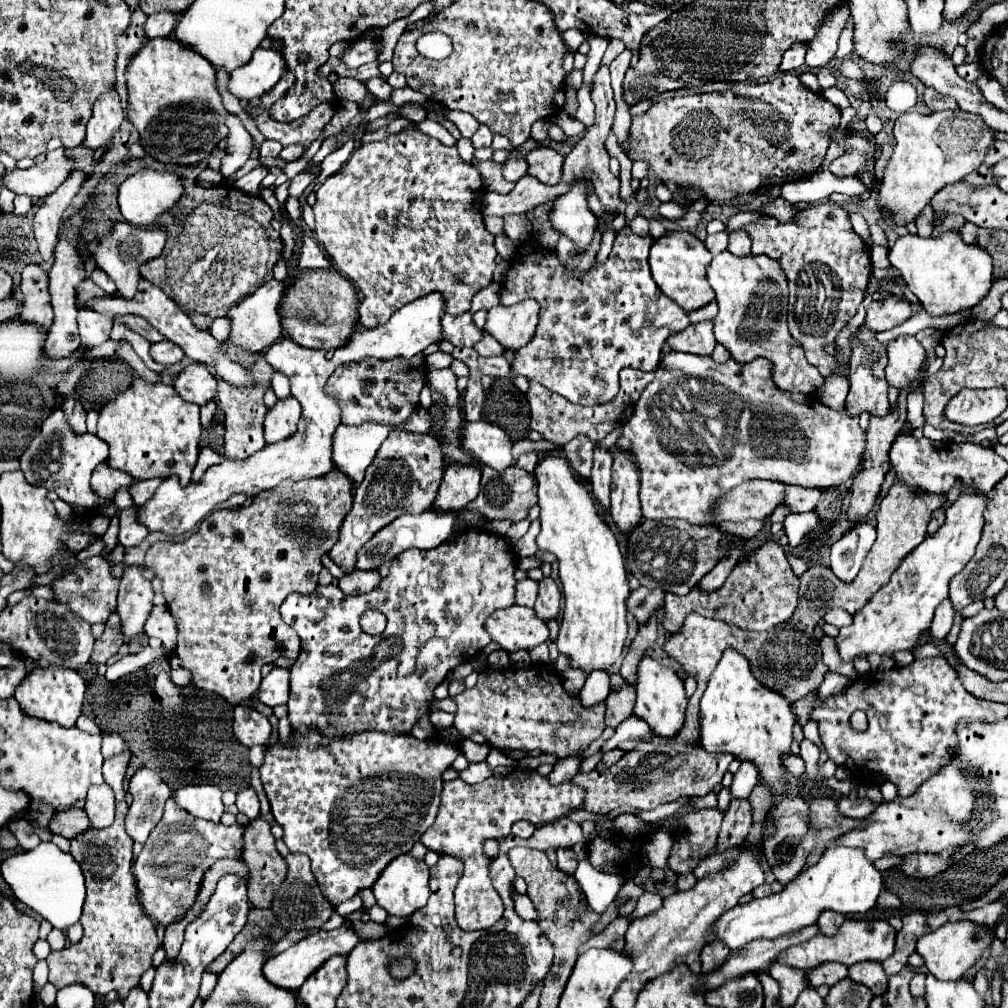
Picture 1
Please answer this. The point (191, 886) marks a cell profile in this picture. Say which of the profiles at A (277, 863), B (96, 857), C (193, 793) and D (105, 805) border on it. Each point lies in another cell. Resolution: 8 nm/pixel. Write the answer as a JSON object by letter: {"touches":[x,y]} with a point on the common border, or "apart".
{"A":{"touches":[242,840]},"B":{"touches":[137,894]},"C":{"touches":[190,813]},"D":"apart"}

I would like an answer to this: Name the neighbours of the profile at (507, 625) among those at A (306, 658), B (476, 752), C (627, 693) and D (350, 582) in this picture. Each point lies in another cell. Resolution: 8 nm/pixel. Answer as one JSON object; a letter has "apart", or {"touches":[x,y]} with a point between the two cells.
{"A":{"touches":[487,617]},"B":"apart","C":"apart","D":"apart"}

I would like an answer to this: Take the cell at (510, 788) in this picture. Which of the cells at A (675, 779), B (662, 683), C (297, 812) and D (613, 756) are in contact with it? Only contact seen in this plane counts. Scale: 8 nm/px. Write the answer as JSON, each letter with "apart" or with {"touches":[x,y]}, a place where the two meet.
{"A":{"touches":[583,791]},"B":"apart","C":{"touches":[436,813]},"D":"apart"}

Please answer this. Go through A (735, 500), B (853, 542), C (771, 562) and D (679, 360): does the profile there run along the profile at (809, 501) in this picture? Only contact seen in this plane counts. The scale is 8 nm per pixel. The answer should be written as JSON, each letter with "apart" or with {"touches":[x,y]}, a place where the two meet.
{"A":{"touches":[785,494]},"B":"apart","C":"apart","D":{"touches":[806,488]}}

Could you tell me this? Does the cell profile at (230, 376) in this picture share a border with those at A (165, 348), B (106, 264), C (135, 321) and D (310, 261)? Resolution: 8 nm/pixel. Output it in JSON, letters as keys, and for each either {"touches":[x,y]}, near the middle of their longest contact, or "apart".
{"A":{"touches":[176,344]},"B":{"touches":[135,292]},"C":{"touches":[145,319]},"D":"apart"}

